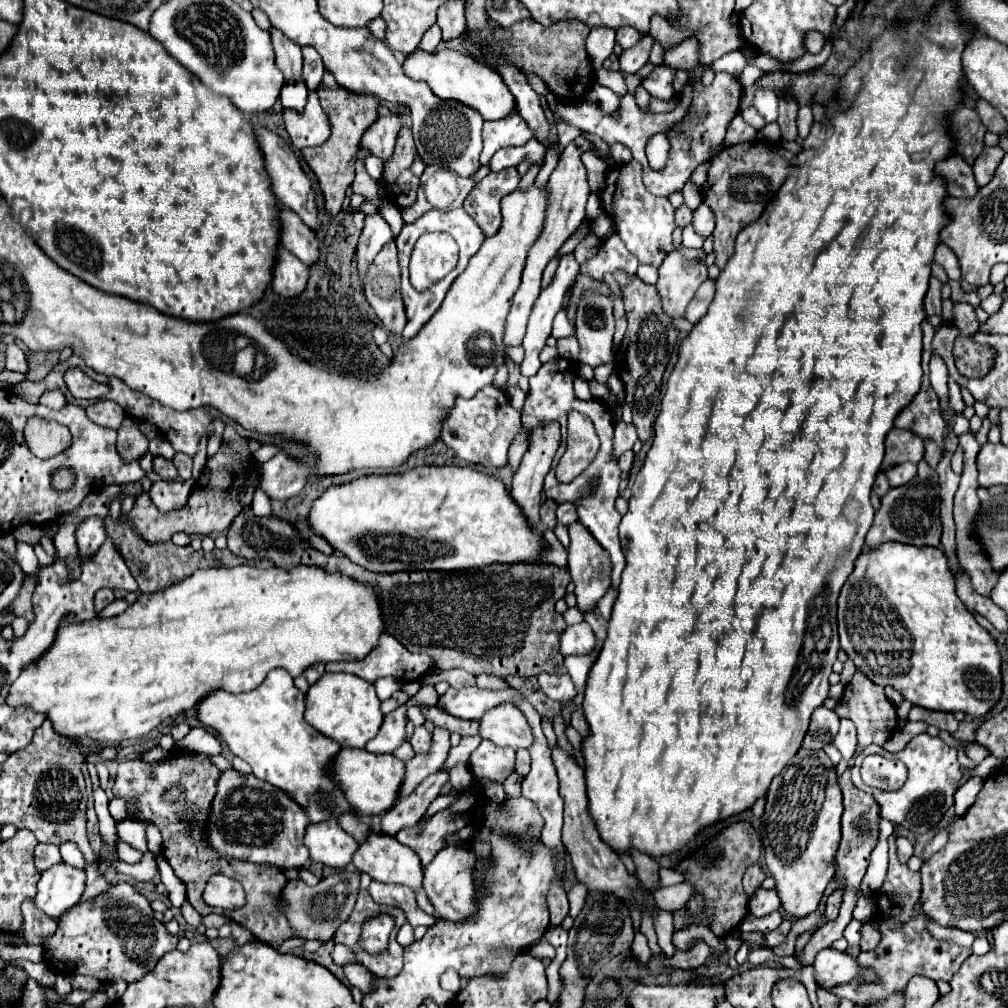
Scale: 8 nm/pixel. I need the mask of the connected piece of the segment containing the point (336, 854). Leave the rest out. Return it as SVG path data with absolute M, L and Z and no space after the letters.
M324 821L318 825L308 825L304 845L310 851L310 859L332 869L344 869L350 861L358 843L342 831L336 821Z

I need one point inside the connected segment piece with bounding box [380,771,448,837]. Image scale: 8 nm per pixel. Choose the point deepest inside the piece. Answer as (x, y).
(407, 813)

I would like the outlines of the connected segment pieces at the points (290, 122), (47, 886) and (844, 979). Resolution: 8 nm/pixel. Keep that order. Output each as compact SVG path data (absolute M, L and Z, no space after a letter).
M312 91L308 93L308 103L302 111L284 109L284 125L296 149L318 147L330 137L328 115L320 107L318 95Z
M66 863L54 865L44 871L38 881L38 893L34 905L52 919L58 919L66 909L74 907L84 893L84 871L78 871Z
M822 949L816 955L814 961L814 977L818 987L822 989L832 989L836 985L844 985L850 983L854 979L858 979L864 983L876 983L878 977L876 973L872 973L872 969L864 969L858 965L858 961L854 957L850 957L848 953L836 951L836 949Z

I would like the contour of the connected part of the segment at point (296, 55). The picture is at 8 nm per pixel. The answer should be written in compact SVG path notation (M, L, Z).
M272 27L272 47L276 53L276 67L282 71L285 80L302 75L303 58L300 53L300 45L296 45L294 41L288 41L288 37L284 37L284 33L280 33L280 29Z

